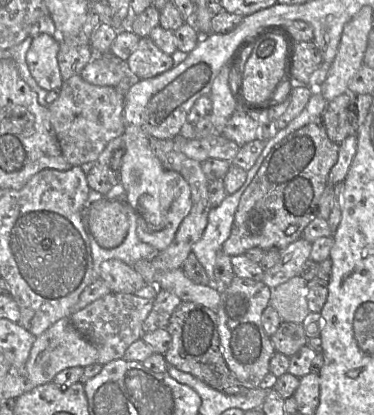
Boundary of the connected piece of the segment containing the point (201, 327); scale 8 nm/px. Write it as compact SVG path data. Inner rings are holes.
M181 301L173 311L166 329L171 335L170 346L164 354L169 366L189 373L228 395L241 394L247 390L236 379L223 358L216 311L195 302Z

